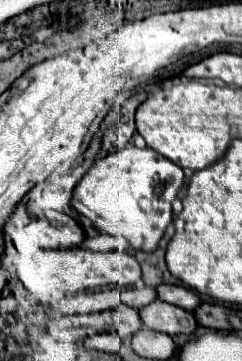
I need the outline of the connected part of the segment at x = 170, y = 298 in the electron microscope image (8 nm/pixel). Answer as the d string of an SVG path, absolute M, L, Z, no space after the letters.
M161 284L157 286L159 292L159 300L181 306L185 310L195 310L195 306L199 306L203 300L201 296L193 294L193 290L185 288L185 286L169 286L169 284Z

